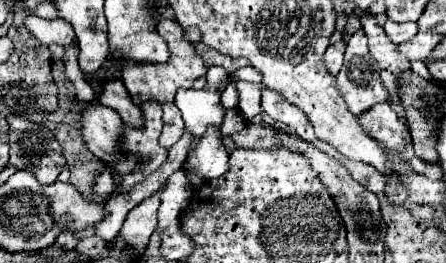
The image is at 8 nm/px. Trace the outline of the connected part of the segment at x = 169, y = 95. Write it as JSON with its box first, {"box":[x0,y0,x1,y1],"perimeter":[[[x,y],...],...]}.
{"box":[123,20,207,106],"perimeter":[[[161,20],[157,28],[171,48],[171,60],[167,64],[125,64],[123,84],[129,90],[135,106],[141,106],[149,100],[157,104],[175,102],[175,94],[179,88],[193,88],[193,82],[207,74],[207,66],[203,64],[203,58],[195,52],[195,44],[185,38],[183,28],[175,20]]]}

